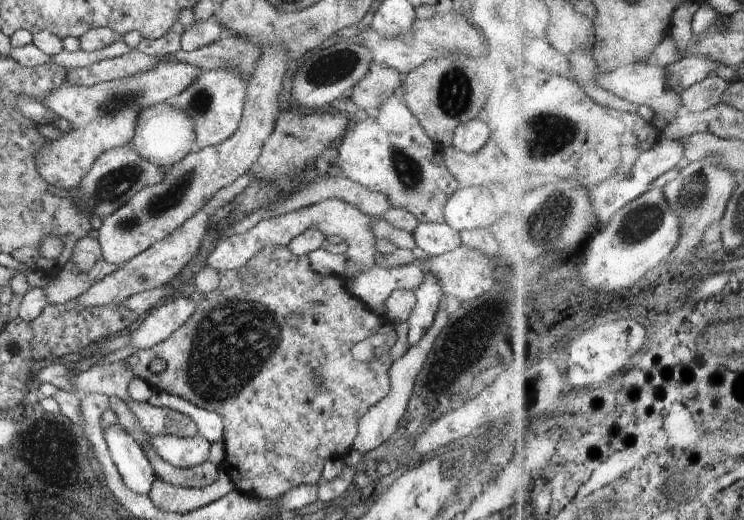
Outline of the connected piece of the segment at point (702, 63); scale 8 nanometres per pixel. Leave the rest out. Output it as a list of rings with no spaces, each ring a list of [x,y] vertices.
[[[710,56],[684,57],[678,63],[668,66],[668,70],[670,70],[670,82],[668,84],[672,88],[690,88],[694,84],[706,80],[720,66],[722,64],[712,62]]]

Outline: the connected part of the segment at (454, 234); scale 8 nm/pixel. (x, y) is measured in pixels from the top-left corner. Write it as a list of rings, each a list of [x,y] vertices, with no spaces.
[[[422,222],[412,236],[416,246],[432,257],[448,254],[461,245],[459,232],[446,223]]]

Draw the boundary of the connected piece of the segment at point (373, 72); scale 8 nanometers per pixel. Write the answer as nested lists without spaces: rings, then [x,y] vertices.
[[[372,66],[366,78],[359,80],[347,95],[360,110],[373,117],[378,114],[380,104],[386,102],[392,94],[400,92],[403,77],[398,70]]]

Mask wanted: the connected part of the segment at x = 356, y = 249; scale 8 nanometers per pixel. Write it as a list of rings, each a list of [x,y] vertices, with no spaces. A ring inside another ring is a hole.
[[[328,199],[313,205],[302,207],[288,214],[275,216],[273,219],[262,220],[248,232],[231,237],[222,238],[214,250],[210,252],[208,266],[215,272],[226,272],[226,270],[238,270],[241,266],[246,266],[264,248],[264,246],[288,246],[296,236],[304,234],[308,228],[316,226],[322,234],[324,241],[328,236],[341,236],[346,240],[348,249],[345,252],[348,258],[348,268],[346,268],[345,278],[352,278],[354,272],[364,272],[376,266],[376,251],[372,226],[376,224],[377,217],[368,216],[360,212],[358,208],[338,199]]]

